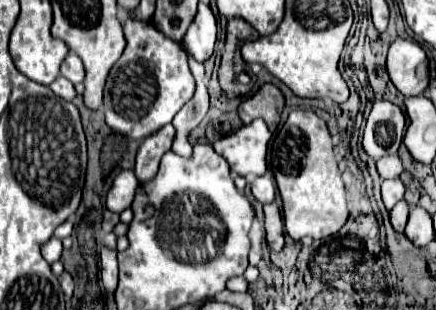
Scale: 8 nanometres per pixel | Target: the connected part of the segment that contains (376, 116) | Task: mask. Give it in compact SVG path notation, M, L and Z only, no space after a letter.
M376 100L366 120L362 146L370 158L378 160L382 156L398 152L404 132L406 116L402 108L388 100Z

